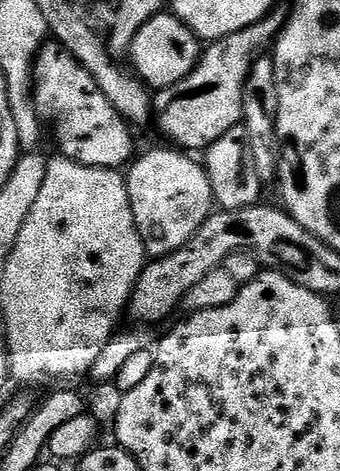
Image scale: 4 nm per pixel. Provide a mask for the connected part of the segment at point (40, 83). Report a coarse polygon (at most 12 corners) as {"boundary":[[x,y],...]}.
{"boundary":[[61,43],[32,64],[32,101],[63,158],[133,162],[133,128]]}

